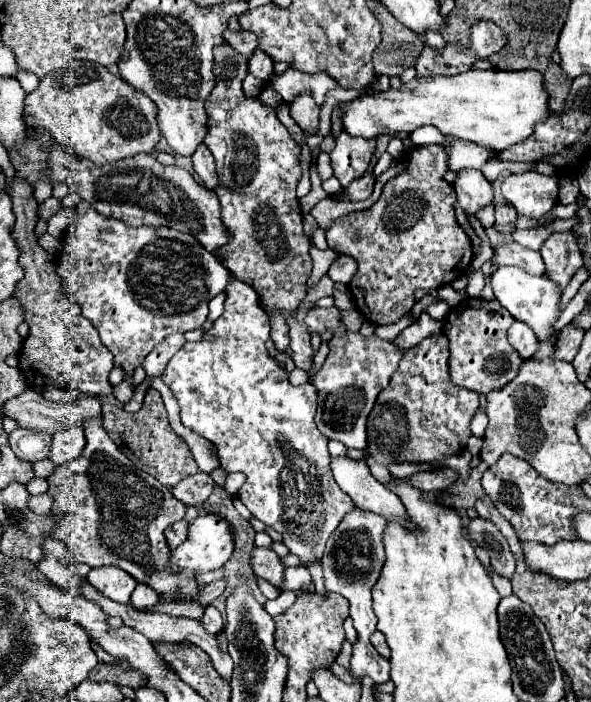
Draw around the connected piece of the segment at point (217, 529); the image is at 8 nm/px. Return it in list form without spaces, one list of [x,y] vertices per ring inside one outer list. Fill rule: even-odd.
[[[200,514],[188,528],[186,540],[172,550],[170,566],[172,568],[186,568],[192,572],[212,572],[216,568],[222,568],[226,560],[232,556],[234,540],[228,522],[218,514]]]

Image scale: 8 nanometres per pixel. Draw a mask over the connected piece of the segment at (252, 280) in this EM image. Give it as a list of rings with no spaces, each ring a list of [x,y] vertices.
[[[230,46],[218,48],[214,60],[214,74],[218,76],[218,84],[210,94],[210,100],[206,100],[210,132],[204,142],[212,150],[212,156],[216,160],[218,186],[214,188],[214,194],[220,200],[222,224],[230,234],[228,244],[218,248],[216,254],[234,278],[250,284],[256,290],[264,310],[270,316],[270,338],[274,340],[278,350],[286,350],[290,342],[290,326],[286,320],[298,312],[298,306],[306,296],[306,280],[312,272],[312,258],[308,254],[312,244],[302,230],[302,212],[296,196],[296,186],[302,176],[300,146],[282,126],[274,108],[266,108],[258,98],[246,98],[242,94],[242,80],[248,74],[248,60],[240,52],[236,52]]]

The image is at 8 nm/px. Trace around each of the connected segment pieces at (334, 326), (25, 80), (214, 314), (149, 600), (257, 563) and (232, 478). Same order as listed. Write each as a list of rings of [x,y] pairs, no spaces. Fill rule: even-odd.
[[[332,306],[332,308],[312,308],[306,316],[306,324],[312,332],[320,332],[322,340],[328,342],[338,328],[342,326],[342,310]]]
[[[18,72],[18,82],[22,84],[22,88],[26,90],[26,94],[34,92],[34,88],[38,86],[38,78],[32,74],[32,72]]]
[[[222,292],[214,300],[210,300],[210,314],[208,314],[208,320],[210,322],[214,322],[224,312],[224,298],[226,298],[226,294]]]
[[[138,584],[136,590],[132,592],[132,606],[136,610],[150,610],[154,604],[158,602],[158,594],[154,594],[154,590],[146,584]]]
[[[254,548],[252,550],[252,566],[256,576],[266,578],[270,584],[274,584],[276,588],[282,586],[284,582],[284,564],[278,558],[278,554],[274,550],[266,550],[266,548]]]
[[[242,472],[228,474],[228,478],[226,478],[226,484],[224,484],[224,490],[226,490],[228,494],[236,494],[236,492],[240,490],[240,486],[244,484],[244,480],[246,480],[246,476],[244,476]]]

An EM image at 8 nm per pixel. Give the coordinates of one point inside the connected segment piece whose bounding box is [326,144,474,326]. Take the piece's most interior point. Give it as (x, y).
(410, 239)

